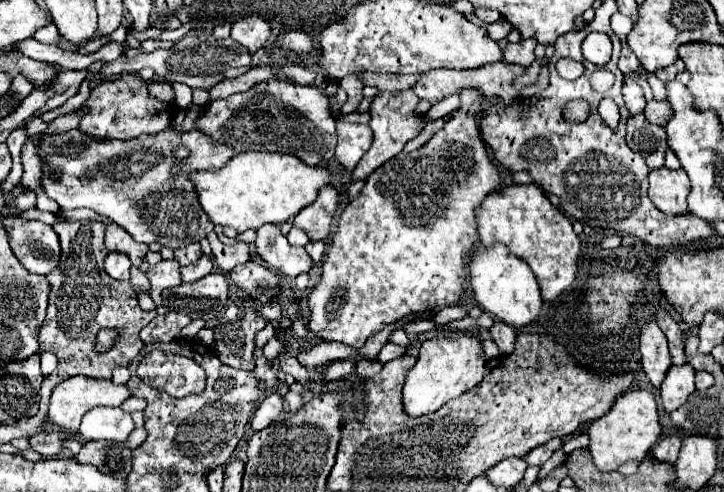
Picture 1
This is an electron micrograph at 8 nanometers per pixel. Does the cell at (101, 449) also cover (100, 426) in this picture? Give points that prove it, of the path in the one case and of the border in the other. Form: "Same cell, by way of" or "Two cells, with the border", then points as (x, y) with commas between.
Two cells, with the border (83, 442), (109, 440), (124, 443)

